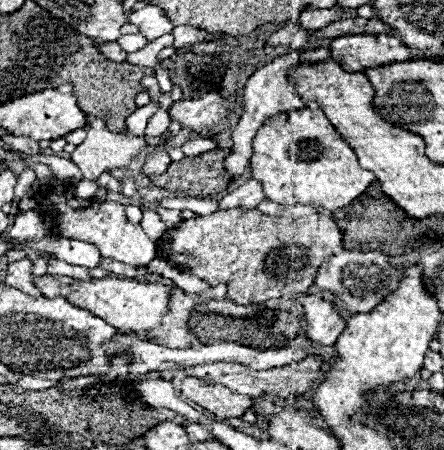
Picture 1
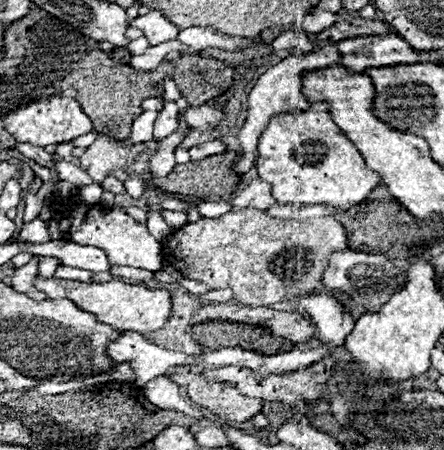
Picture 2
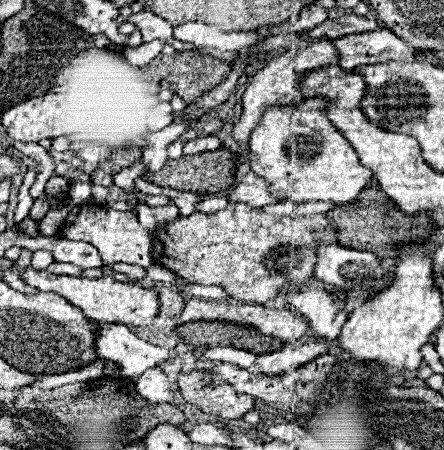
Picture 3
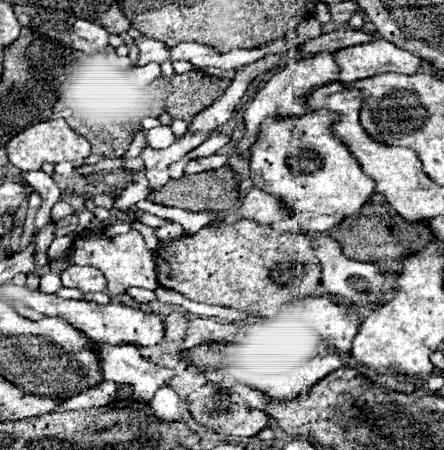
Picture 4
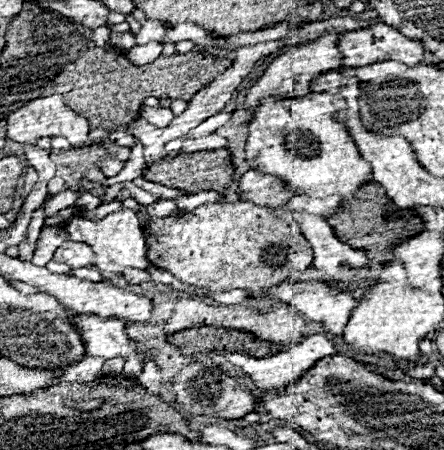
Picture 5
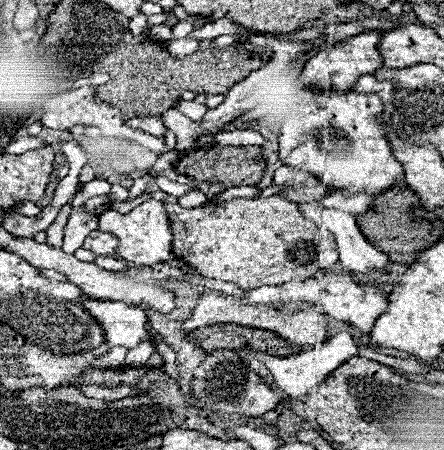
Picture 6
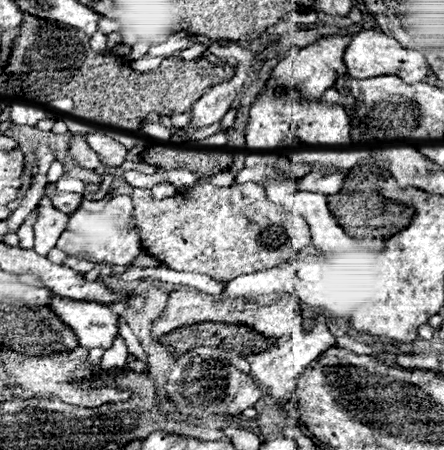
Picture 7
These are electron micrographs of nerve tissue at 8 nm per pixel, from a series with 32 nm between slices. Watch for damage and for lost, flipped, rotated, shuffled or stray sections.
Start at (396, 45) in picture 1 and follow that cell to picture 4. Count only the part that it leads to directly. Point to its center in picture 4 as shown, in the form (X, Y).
(358, 62)

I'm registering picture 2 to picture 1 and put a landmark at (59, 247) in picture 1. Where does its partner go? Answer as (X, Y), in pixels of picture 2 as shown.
(66, 252)

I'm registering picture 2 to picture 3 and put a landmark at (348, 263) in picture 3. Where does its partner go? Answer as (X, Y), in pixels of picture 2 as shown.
(355, 265)

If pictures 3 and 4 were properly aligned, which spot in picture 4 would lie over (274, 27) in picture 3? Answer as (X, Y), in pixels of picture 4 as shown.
(272, 44)

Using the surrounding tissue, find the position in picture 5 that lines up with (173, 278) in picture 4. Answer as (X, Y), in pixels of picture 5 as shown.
(166, 257)

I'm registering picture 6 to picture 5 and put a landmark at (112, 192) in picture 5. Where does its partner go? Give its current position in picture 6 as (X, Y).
(143, 183)

